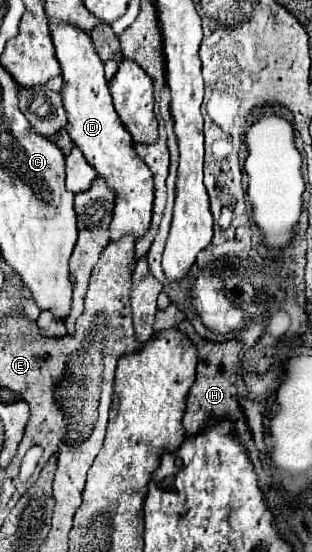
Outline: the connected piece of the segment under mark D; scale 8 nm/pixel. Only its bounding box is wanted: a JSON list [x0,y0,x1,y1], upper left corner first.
[49,20,153,240]

